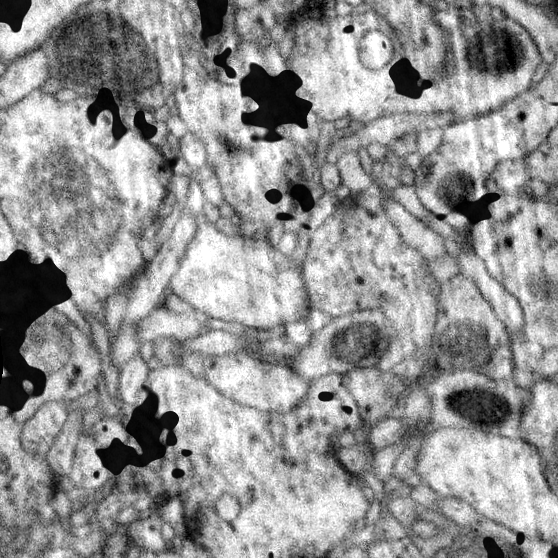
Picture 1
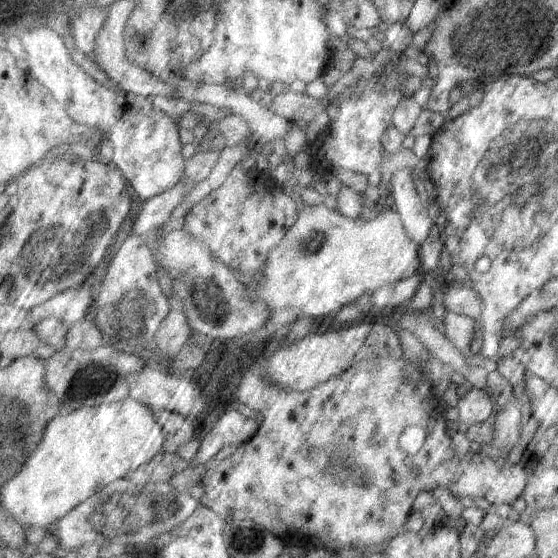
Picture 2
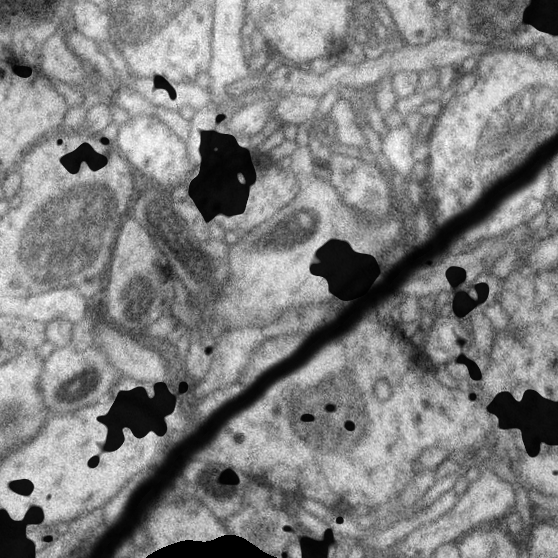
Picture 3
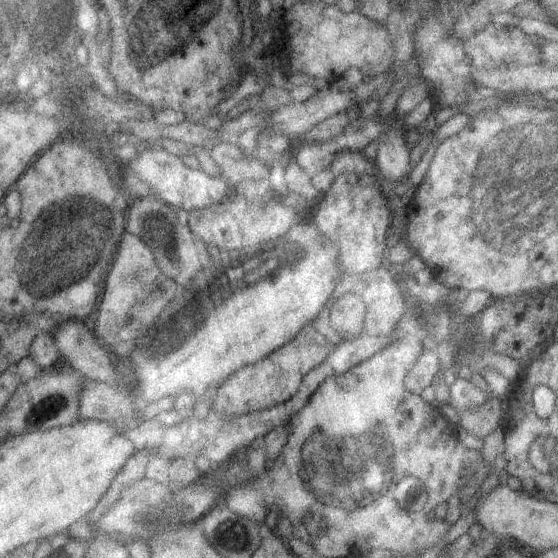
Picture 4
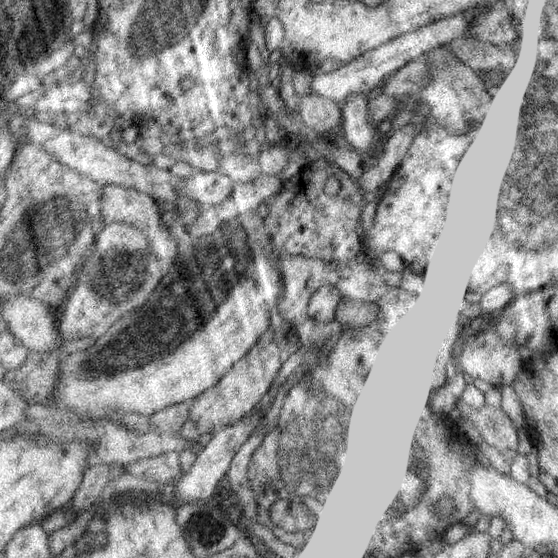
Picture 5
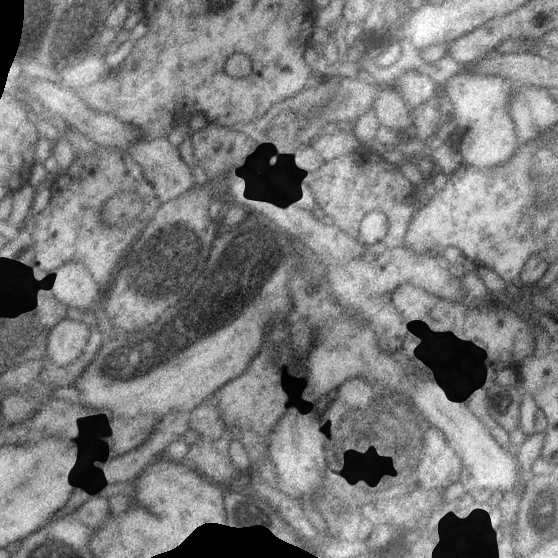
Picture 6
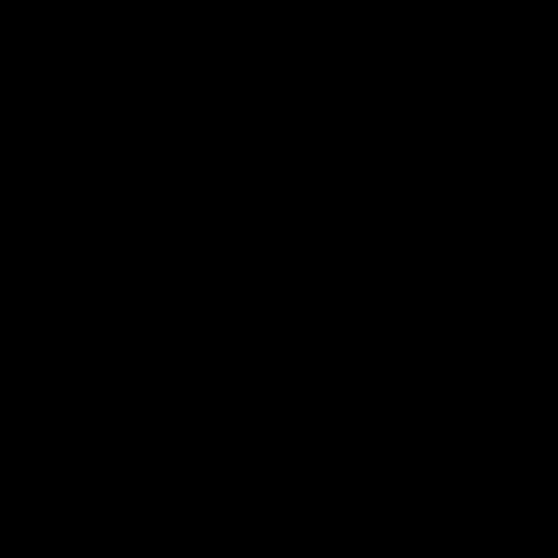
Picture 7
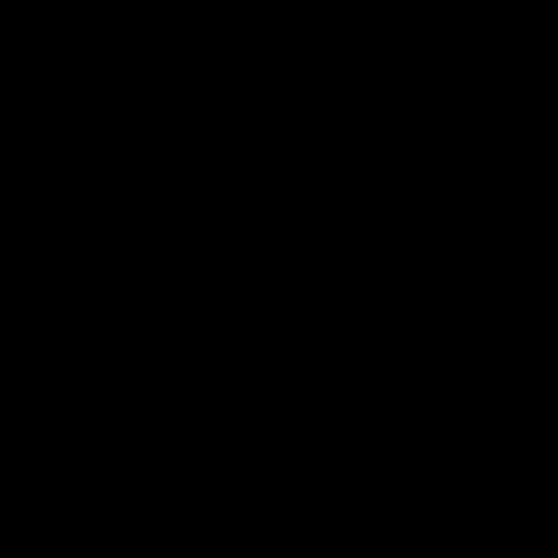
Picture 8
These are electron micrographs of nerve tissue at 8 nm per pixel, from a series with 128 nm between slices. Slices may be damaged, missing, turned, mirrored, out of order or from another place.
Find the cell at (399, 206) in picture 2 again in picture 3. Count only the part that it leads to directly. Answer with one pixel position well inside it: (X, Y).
(396, 144)

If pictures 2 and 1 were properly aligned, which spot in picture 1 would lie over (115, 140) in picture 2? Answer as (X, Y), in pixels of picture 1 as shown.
(485, 172)

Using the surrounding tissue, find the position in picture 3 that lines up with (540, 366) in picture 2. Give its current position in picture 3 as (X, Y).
(513, 300)

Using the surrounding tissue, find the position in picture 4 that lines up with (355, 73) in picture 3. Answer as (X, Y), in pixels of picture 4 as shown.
(355, 96)

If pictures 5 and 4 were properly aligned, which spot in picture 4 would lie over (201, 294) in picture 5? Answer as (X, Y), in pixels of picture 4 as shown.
(210, 297)

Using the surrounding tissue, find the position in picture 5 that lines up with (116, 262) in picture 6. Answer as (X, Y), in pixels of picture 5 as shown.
(55, 279)

